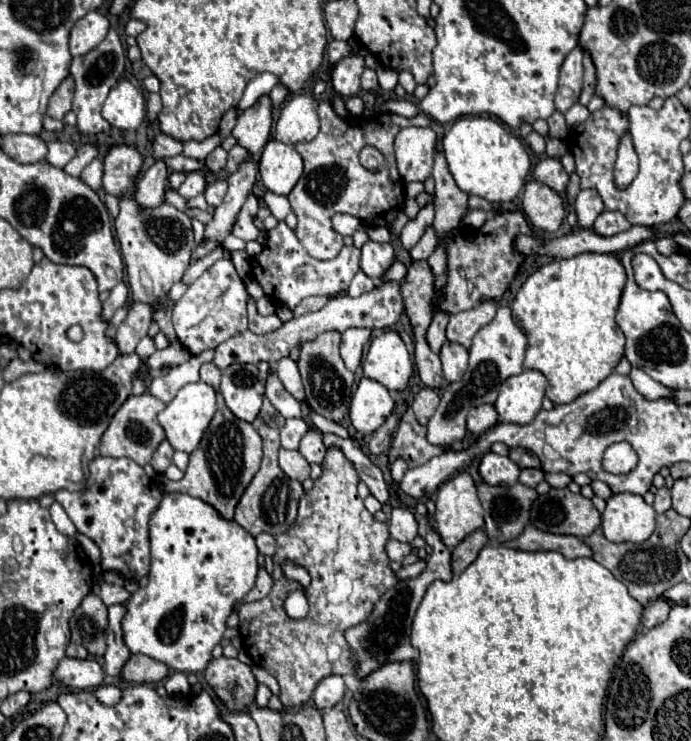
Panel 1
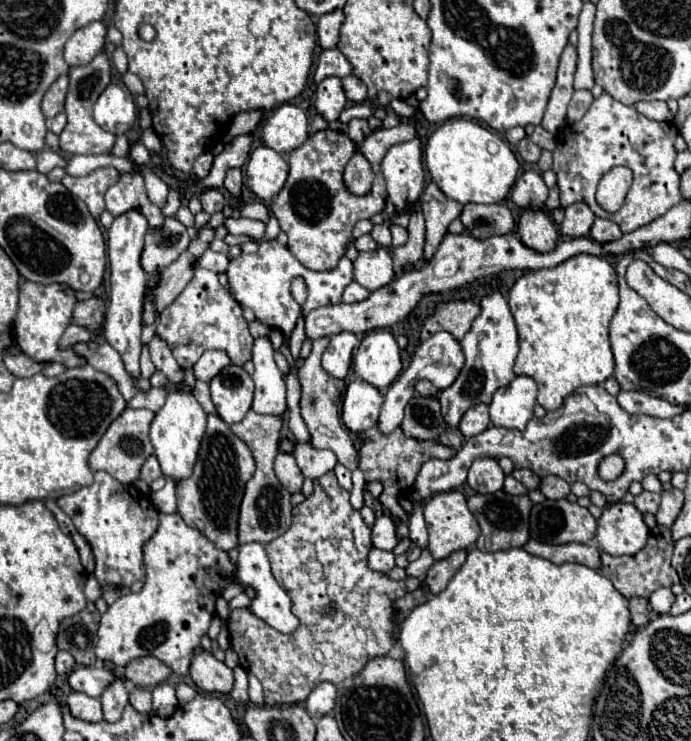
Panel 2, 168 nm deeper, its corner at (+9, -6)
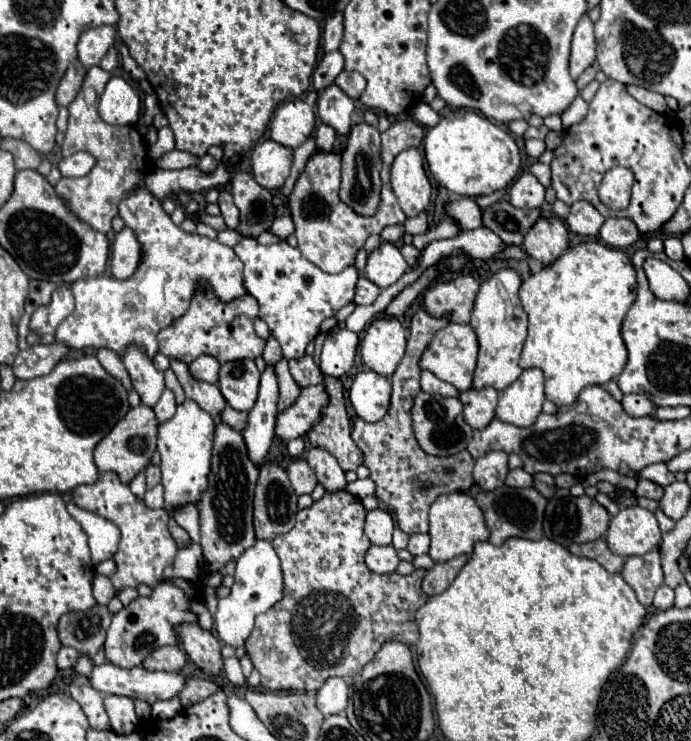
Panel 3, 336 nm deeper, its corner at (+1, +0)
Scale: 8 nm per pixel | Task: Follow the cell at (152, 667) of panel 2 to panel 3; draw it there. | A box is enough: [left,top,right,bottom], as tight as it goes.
[142,646,186,672]

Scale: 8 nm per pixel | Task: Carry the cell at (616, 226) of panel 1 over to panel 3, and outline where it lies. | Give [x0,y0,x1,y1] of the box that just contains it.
[600,218,640,248]

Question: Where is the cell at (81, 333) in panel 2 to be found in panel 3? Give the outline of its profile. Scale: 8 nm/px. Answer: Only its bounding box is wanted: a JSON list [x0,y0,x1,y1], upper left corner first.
[14,342,70,380]

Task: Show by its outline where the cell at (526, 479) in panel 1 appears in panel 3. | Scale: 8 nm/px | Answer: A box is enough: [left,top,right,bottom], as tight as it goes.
[506,468,532,488]

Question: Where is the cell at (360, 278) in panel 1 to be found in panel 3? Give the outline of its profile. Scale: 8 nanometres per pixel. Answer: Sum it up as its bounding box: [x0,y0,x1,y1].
[354,276,380,304]

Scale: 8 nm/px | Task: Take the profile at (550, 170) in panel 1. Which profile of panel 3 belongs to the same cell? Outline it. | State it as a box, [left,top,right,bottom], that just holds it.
[510,172,546,208]

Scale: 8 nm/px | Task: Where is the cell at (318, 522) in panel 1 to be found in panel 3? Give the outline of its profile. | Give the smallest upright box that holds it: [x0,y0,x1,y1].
[246,490,428,692]

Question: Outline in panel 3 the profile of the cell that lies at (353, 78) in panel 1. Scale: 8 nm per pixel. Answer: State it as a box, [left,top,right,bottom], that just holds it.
[318,84,354,134]

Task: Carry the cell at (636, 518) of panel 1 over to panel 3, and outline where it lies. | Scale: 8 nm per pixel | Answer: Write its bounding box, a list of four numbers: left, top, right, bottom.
[606,506,662,558]

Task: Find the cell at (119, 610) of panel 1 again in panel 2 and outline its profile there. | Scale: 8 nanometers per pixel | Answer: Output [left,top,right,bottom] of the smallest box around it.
[102,678,128,722]

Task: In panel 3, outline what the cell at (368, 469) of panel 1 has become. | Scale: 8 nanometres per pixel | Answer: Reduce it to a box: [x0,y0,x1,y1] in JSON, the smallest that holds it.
[290,356,322,388]

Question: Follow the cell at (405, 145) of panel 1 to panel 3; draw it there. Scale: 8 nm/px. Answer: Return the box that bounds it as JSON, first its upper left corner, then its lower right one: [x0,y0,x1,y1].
[392,148,432,216]

